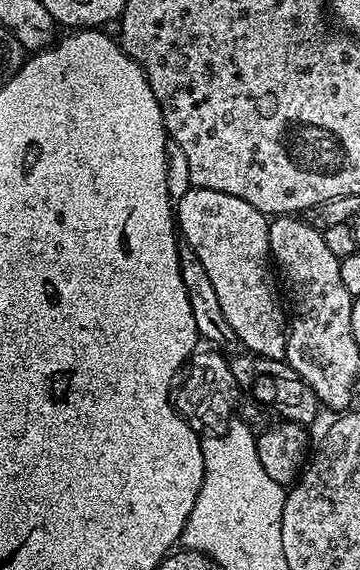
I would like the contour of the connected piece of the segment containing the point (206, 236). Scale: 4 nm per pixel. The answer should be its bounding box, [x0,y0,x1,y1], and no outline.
[174,186,290,359]

